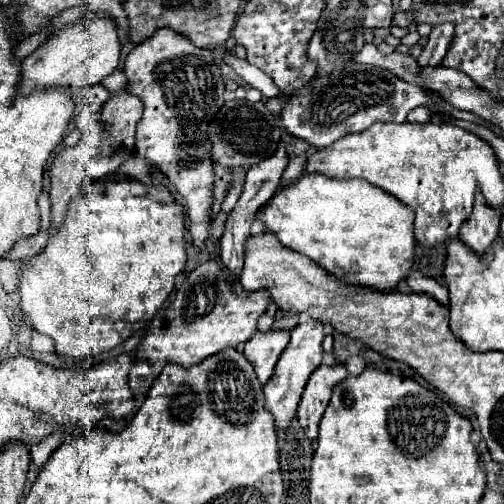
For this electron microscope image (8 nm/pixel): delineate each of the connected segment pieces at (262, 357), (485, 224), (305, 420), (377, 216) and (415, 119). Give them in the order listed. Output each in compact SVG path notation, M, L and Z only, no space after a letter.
M268 331L268 333L256 333L244 345L244 355L252 363L258 381L262 385L266 385L268 379L272 377L276 361L286 349L288 341L290 341L290 331Z
M476 193L476 209L472 211L472 217L468 217L468 223L460 227L460 241L476 253L482 253L498 237L500 219L502 217L496 217L496 213L484 205L484 197Z
M320 365L312 373L298 407L298 421L310 441L318 439L318 423L330 403L332 389L348 377L344 365Z
M318 173L302 175L296 183L282 187L260 215L280 245L306 255L346 285L390 293L412 271L416 249L412 209L368 181L336 181Z
M420 107L420 109L412 109L412 113L408 113L406 119L410 123L428 123L432 119L432 113L430 113L430 109Z

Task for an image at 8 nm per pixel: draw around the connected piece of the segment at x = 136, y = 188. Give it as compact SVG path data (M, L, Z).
M94 181L82 189L82 195L78 195L78 199L70 201L66 219L60 225L60 229L50 237L46 249L38 253L36 257L32 257L32 261L22 271L20 285L18 285L22 311L30 317L32 327L38 333L54 339L54 349L58 355L68 355L72 359L90 359L90 357L96 357L98 353L112 351L116 345L126 341L130 335L146 329L152 317L162 309L164 301L172 293L174 279L178 273L184 271L184 265L186 265L186 211L182 205L172 201L170 193L162 185L144 185L138 181L118 181L118 183Z

